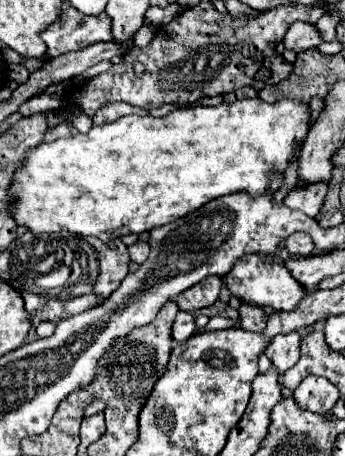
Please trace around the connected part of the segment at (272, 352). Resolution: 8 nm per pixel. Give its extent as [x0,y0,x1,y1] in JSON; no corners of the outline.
[264,334,300,374]

